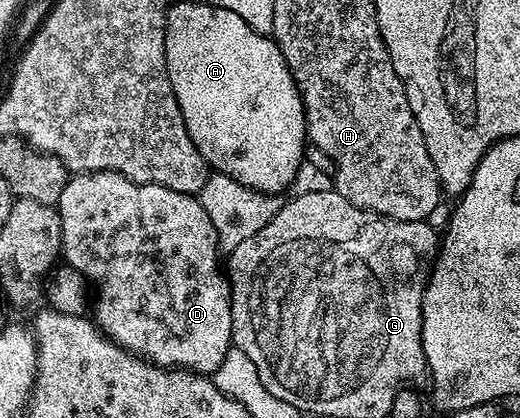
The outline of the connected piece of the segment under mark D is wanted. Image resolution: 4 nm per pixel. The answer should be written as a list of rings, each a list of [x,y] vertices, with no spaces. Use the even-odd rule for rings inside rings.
[[[99,171],[98,173],[78,173],[70,176],[69,182],[63,187],[63,195],[59,195],[55,206],[63,235],[61,236],[61,257],[64,264],[75,267],[85,277],[86,281],[95,286],[95,309],[97,317],[95,324],[106,337],[117,345],[122,345],[129,353],[171,369],[187,369],[190,373],[203,373],[211,375],[216,371],[227,351],[233,345],[233,328],[231,327],[231,295],[229,294],[229,278],[223,272],[223,265],[217,262],[219,246],[215,235],[215,223],[207,211],[203,211],[200,200],[192,193],[171,191],[171,187],[158,185],[140,185],[118,173]]]

